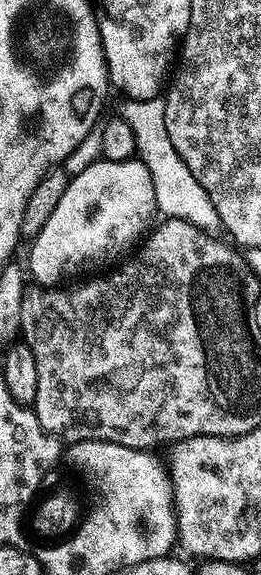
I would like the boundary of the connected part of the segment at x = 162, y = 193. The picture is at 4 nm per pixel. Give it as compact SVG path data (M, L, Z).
M136 119L130 121L130 126L132 131L138 134L137 156L142 164L148 167L148 171L152 175L152 187L156 191L158 213L167 218L184 219L207 231L217 230L220 222L216 207L212 207L212 201L208 199L204 187L200 187L200 183L194 178L192 171L188 171L188 167L180 159L176 147L172 147L170 136L165 131L159 132L158 130L158 137L156 130L141 125Z

